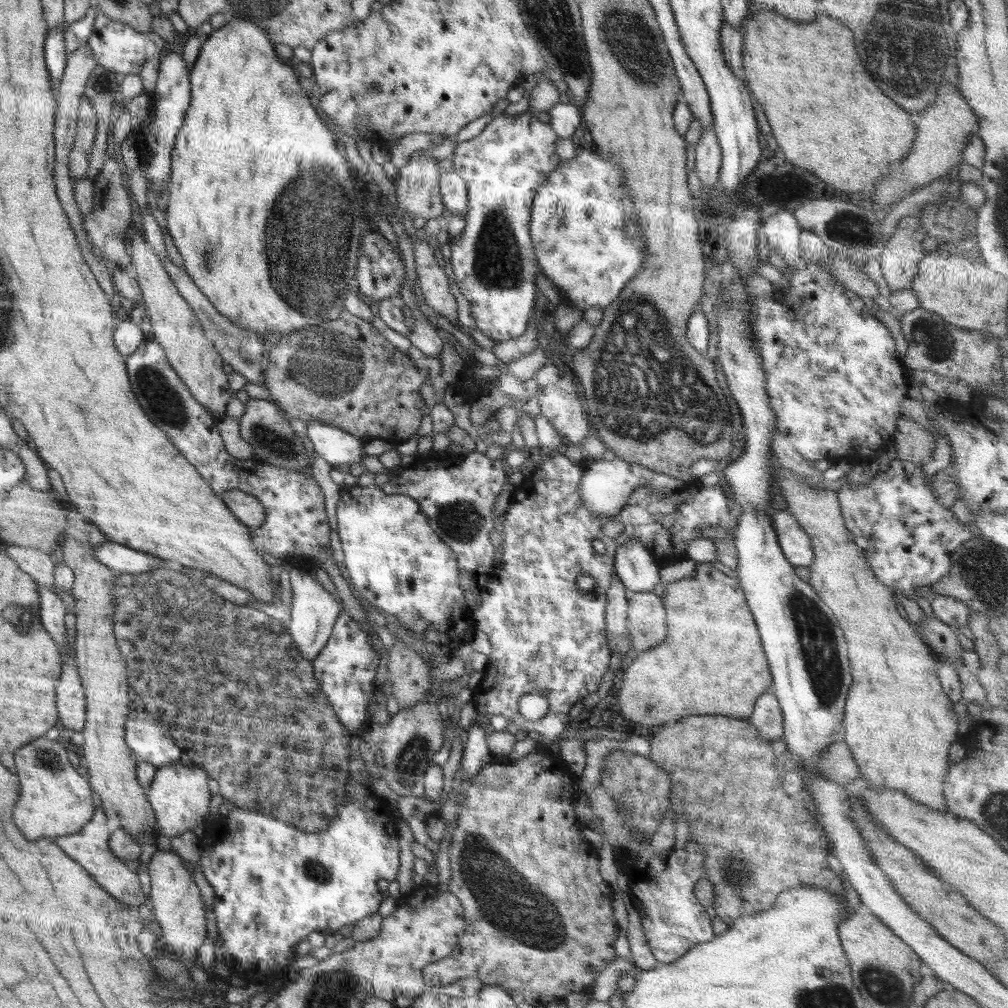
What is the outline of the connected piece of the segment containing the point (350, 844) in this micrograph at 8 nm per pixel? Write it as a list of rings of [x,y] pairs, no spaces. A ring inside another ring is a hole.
[[[353,776],[350,783],[346,784],[346,804],[338,808],[336,818],[330,822],[330,826],[322,832],[313,832],[306,830],[298,830],[282,820],[276,820],[268,814],[262,812],[250,812],[242,810],[242,808],[235,808],[229,811],[226,822],[226,838],[208,846],[206,850],[201,850],[200,860],[198,866],[204,873],[204,878],[208,880],[208,884],[214,890],[214,916],[216,916],[216,928],[222,938],[222,946],[232,954],[233,974],[238,975],[240,978],[246,980],[249,984],[270,984],[272,979],[280,978],[288,972],[288,966],[294,965],[299,957],[295,952],[294,946],[302,940],[306,940],[310,932],[322,932],[325,934],[334,933],[338,934],[340,928],[353,924],[358,920],[363,920],[377,912],[384,900],[384,896],[378,889],[378,879],[384,878],[388,882],[396,880],[396,874],[400,866],[400,847],[398,844],[398,827],[399,819],[395,817],[395,812],[390,803],[383,797],[376,795],[372,790],[361,786],[356,776]]]

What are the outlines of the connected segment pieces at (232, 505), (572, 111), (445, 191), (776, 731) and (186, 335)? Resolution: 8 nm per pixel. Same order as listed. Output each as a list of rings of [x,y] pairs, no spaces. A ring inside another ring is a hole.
[[[234,489],[224,491],[220,497],[230,511],[249,528],[256,529],[264,524],[264,506],[250,493]]]
[[[561,98],[554,107],[548,110],[550,115],[550,126],[559,137],[574,138],[574,131],[582,128],[583,118],[581,109],[577,102],[570,98]]]
[[[455,171],[442,173],[439,179],[439,194],[445,211],[466,218],[468,213],[467,185]]]
[[[762,693],[753,714],[747,719],[749,724],[756,726],[760,736],[766,740],[776,741],[784,736],[784,718],[775,694]]]
[[[138,233],[130,243],[130,250],[133,256],[131,271],[142,292],[144,308],[147,311],[147,325],[151,328],[149,331],[154,333],[154,342],[163,348],[169,364],[186,384],[192,398],[198,400],[198,403],[214,416],[216,423],[219,422],[225,418],[226,405],[230,402],[233,392],[227,374],[222,369],[225,363],[216,352],[214,344],[204,336],[196,314],[182,296],[179,296],[180,292],[164,270],[161,258],[147,244],[142,233]]]

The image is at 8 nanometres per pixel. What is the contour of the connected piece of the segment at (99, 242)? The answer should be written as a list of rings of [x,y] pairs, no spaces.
[[[107,158],[102,171],[94,181],[92,211],[84,215],[84,229],[86,230],[89,241],[100,248],[103,257],[115,261],[117,266],[128,266],[130,256],[126,254],[126,240],[128,240],[128,228],[130,228],[130,200],[122,184],[122,166]]]

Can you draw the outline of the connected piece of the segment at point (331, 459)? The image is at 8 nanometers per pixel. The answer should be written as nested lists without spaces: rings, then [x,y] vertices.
[[[310,420],[307,423],[307,437],[314,450],[334,468],[348,470],[354,464],[361,464],[363,442],[356,436],[332,424]]]

